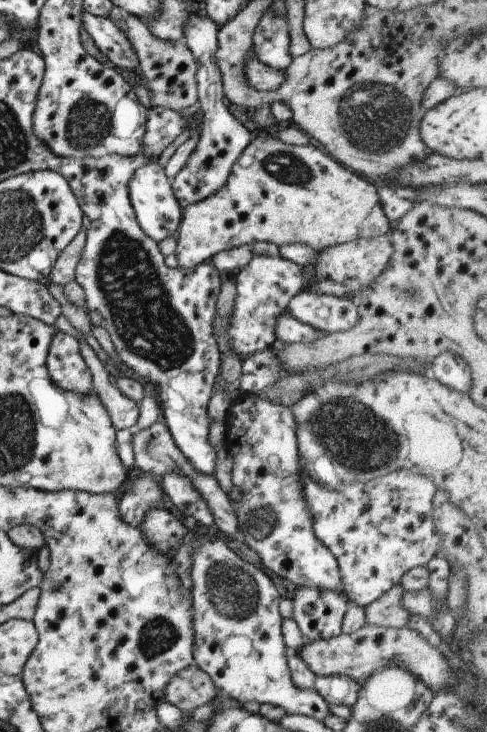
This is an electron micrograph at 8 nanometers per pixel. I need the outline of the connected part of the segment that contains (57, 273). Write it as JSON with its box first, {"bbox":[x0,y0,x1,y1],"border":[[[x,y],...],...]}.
{"bbox":[48,227,87,286],"border":[[[82,227],[79,234],[62,250],[53,270],[51,271],[48,283],[64,286],[75,281],[75,271],[80,263],[87,235]]]}

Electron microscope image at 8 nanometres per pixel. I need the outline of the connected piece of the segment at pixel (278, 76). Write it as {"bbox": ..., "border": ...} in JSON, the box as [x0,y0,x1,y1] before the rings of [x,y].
{"bbox":[243,46,284,91],"border":[[[253,46],[243,61],[243,76],[248,87],[256,91],[276,91],[284,81],[283,72],[278,72],[258,61]]]}

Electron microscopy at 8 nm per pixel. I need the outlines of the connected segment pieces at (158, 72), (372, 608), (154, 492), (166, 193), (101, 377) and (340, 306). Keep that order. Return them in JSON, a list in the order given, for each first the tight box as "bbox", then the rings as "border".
[{"bbox":[124,13,198,111],"border":[[[125,13],[124,19],[128,23],[127,38],[136,54],[142,74],[148,80],[150,88],[150,108],[158,106],[174,111],[181,111],[198,103],[198,81],[196,70],[198,63],[194,55],[182,41],[164,41],[155,38],[147,28],[144,20]]]},{"bbox":[365,584,412,627],"border":[[[398,584],[380,599],[365,608],[365,620],[368,625],[376,627],[407,627],[412,614],[404,607],[403,597],[406,590]]]},{"bbox":[119,472,165,527],"border":[[[142,472],[139,476],[136,476],[136,480],[132,482],[132,486],[130,486],[130,490],[122,496],[119,500],[119,512],[121,518],[131,526],[140,527],[145,520],[146,514],[153,509],[162,509],[164,508],[164,504],[162,502],[165,497],[162,497],[163,488],[161,484],[158,484],[156,480],[154,480],[153,475],[148,472]]]},{"bbox":[128,162,183,243],"border":[[[152,162],[139,167],[129,179],[128,187],[129,200],[142,231],[156,243],[160,243],[164,238],[175,236],[180,227],[183,212],[162,166]]]},{"bbox":[54,314,139,430],"border":[[[63,314],[58,317],[54,326],[64,334],[76,338],[79,343],[81,356],[84,358],[93,379],[93,388],[96,390],[102,405],[107,409],[112,425],[117,430],[132,430],[139,418],[139,404],[127,398],[113,384],[102,360],[86,342],[85,336],[71,325]]]},{"bbox":[287,290,359,334],"border":[[[306,290],[290,295],[287,312],[300,322],[330,334],[349,330],[359,320],[356,300]]]}]

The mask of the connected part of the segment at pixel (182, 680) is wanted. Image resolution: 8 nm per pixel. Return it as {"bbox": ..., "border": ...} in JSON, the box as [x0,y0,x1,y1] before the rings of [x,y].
{"bbox":[165,663,221,712],"border":[[[194,663],[181,671],[165,689],[165,701],[183,712],[211,704],[221,696],[214,682]]]}

